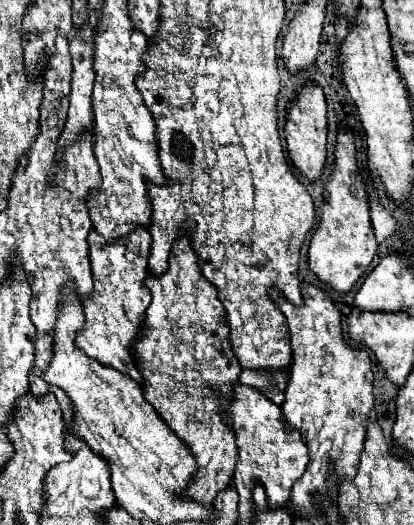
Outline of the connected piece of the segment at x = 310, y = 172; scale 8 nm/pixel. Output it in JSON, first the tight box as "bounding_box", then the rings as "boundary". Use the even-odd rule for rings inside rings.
{"bounding_box":[285,85,327,181],"boundary":[[[309,85],[299,91],[299,97],[289,105],[287,123],[285,123],[285,139],[287,151],[293,165],[309,179],[317,181],[323,175],[323,167],[327,161],[327,109],[321,87]]]}

